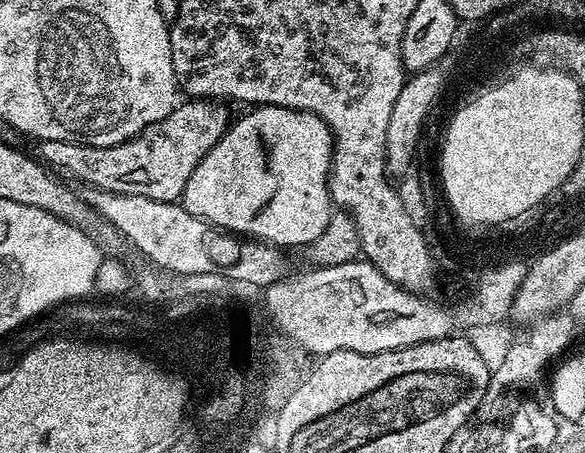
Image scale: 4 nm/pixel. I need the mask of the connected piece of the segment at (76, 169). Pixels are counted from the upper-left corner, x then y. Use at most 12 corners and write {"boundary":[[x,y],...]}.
{"boundary":[[180,102],[121,145],[42,141],[79,185],[178,204],[229,126],[222,102]]}

